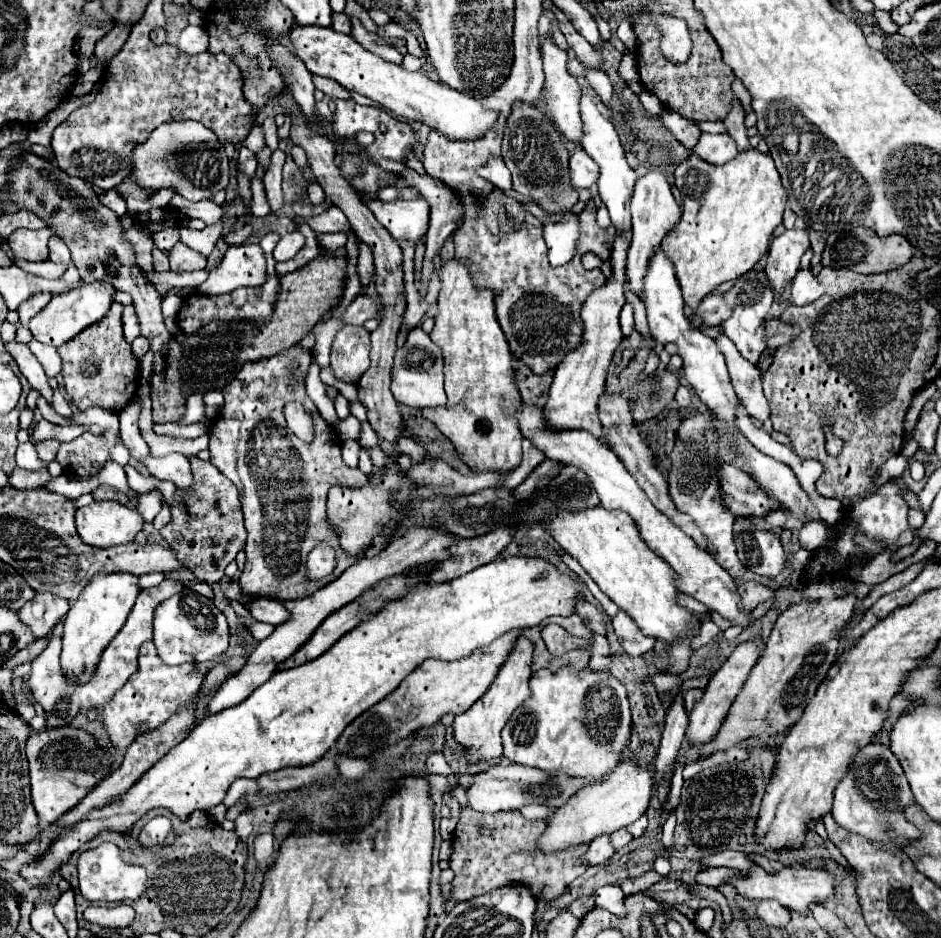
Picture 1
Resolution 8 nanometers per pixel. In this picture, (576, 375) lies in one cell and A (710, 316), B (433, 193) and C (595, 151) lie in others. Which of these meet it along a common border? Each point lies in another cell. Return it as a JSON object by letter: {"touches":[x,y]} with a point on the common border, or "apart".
{"A":"apart","B":"apart","C":{"touches":[623,233]}}

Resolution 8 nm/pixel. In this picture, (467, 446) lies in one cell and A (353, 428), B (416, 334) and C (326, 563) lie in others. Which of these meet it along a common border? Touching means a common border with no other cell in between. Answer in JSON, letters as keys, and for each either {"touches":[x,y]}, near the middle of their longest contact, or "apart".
{"A":"apart","B":{"touches":[443,374]},"C":"apart"}

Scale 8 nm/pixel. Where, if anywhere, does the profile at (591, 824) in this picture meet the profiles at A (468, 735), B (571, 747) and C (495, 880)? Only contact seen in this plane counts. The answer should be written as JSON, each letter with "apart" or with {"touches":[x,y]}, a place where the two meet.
{"A":"apart","B":{"touches":[609,774]},"C":{"touches":[553,852]}}

